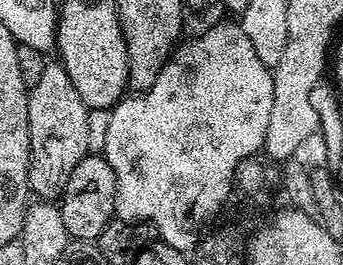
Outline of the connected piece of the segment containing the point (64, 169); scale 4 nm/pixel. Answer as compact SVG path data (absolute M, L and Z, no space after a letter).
M47 64L44 72L40 72L40 80L35 86L29 87L26 99L28 100L28 136L30 137L30 159L28 160L28 180L26 185L31 195L35 194L38 200L54 200L62 193L62 189L68 184L68 176L72 176L72 168L76 168L76 164L80 164L80 160L85 158L90 146L90 118L88 107L80 100L80 92L76 92L76 88L72 84L72 80L68 76L68 72L61 64Z

